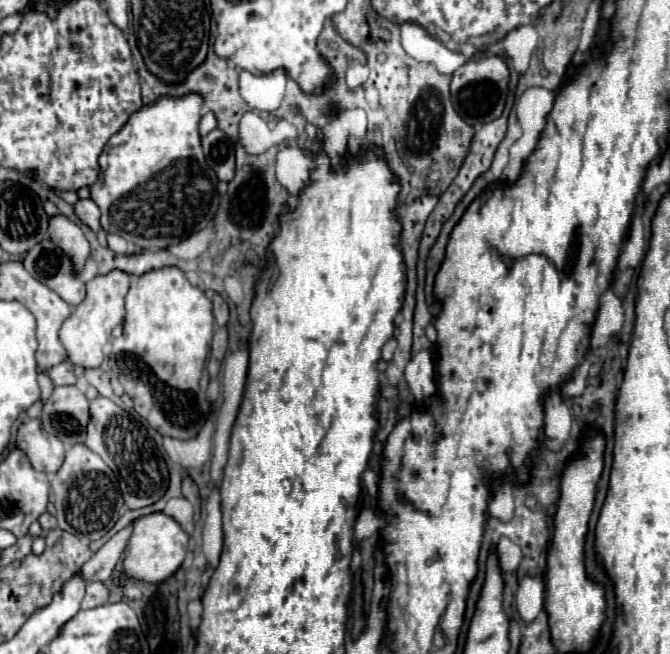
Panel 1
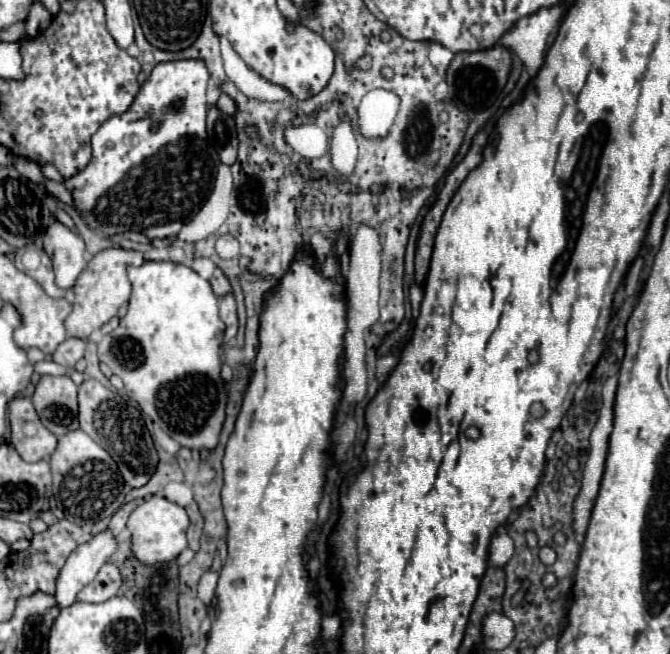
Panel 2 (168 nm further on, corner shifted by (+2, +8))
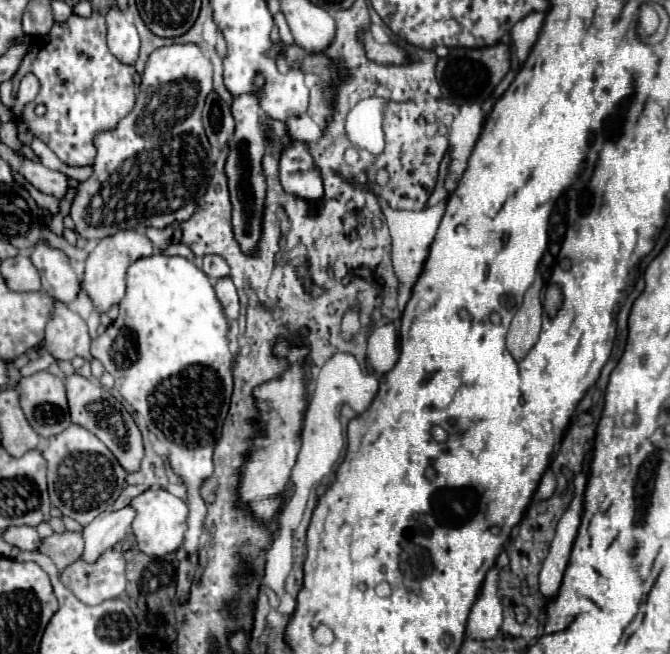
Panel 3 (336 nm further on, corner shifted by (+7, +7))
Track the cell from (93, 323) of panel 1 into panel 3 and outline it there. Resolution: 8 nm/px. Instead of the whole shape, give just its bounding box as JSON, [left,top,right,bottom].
[82,230,154,312]

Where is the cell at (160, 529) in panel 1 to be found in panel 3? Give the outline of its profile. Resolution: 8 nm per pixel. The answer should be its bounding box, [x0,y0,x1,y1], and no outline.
[130,488,188,558]

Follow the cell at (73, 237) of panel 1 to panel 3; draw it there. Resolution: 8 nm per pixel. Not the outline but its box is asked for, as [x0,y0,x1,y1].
[32,240,80,304]

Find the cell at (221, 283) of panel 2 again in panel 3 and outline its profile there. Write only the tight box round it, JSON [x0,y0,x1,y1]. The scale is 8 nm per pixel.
[202,256,230,280]

